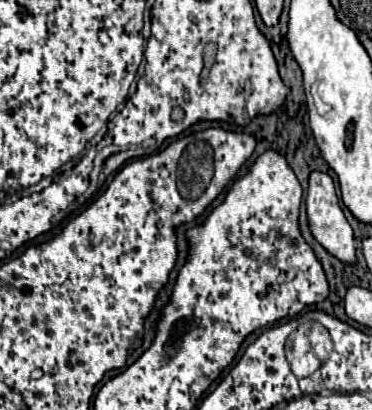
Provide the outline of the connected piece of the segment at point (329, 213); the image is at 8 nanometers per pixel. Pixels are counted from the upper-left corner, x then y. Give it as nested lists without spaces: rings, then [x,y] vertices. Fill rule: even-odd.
[[[314,171],[310,175],[310,187],[308,187],[308,195],[306,195],[306,211],[308,211],[308,223],[310,223],[310,233],[314,235],[314,239],[336,259],[340,259],[342,263],[356,263],[356,243],[354,243],[354,233],[350,223],[346,221],[336,191],[334,191],[334,181],[332,177],[328,177],[326,173]]]

